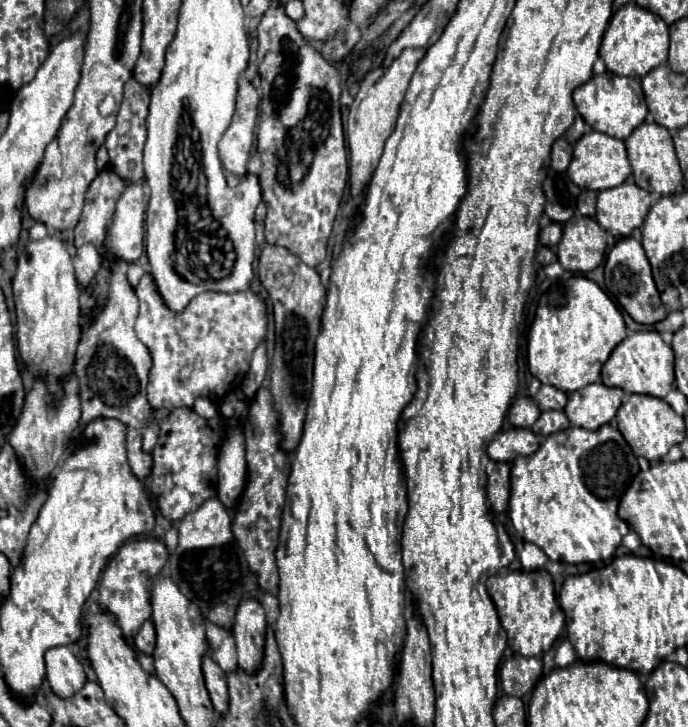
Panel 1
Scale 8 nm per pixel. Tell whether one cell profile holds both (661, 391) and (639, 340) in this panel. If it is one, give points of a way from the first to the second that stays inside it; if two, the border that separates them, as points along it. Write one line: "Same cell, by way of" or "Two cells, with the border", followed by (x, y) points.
Same cell, by way of (657, 390)

